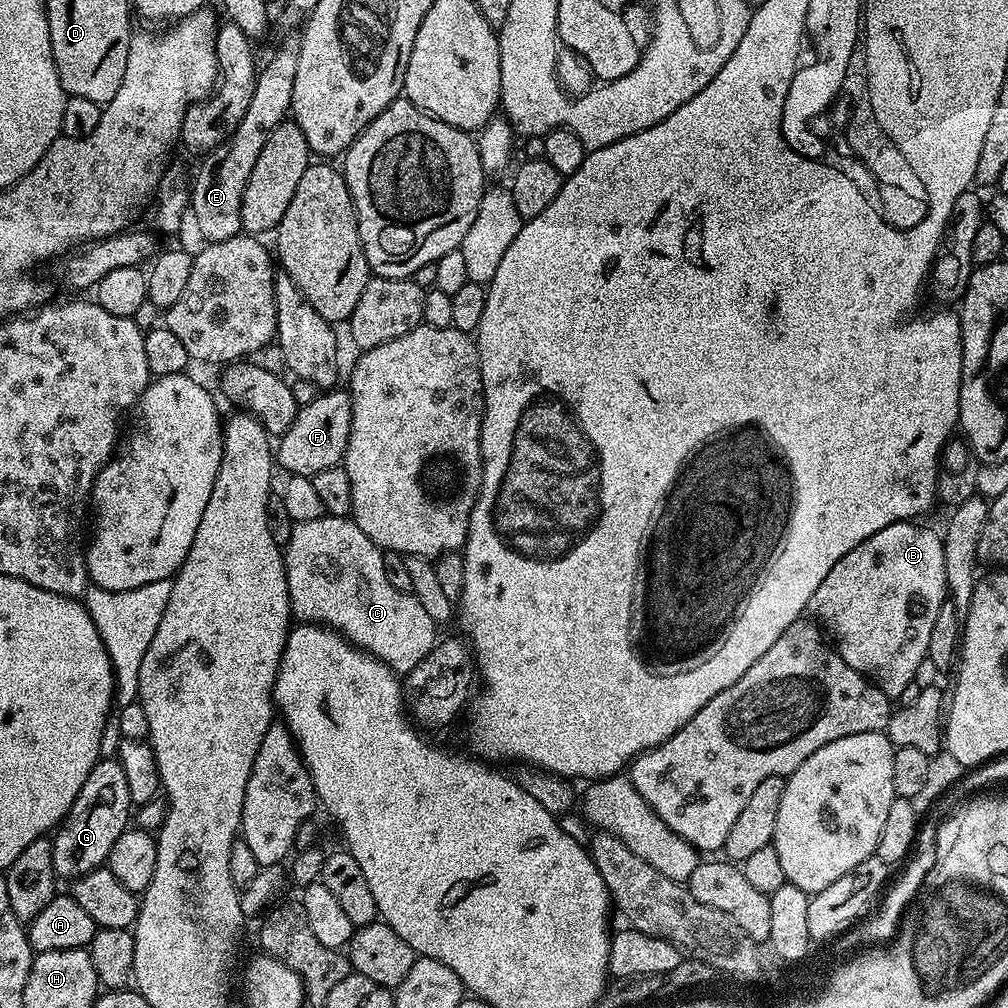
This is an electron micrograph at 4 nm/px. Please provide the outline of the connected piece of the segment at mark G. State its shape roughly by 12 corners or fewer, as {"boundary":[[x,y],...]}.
{"boundary":[[102,758],[51,837],[57,877],[107,861],[133,808]]}

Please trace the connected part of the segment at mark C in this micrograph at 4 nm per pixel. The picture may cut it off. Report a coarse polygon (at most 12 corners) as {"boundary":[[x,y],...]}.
{"boundary":[[348,516],[293,524],[297,621],[407,674],[438,643]]}

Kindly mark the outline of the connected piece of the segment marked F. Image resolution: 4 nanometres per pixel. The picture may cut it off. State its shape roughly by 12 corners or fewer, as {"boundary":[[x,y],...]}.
{"boundary":[[324,390],[297,407],[274,456],[294,476],[337,467],[352,398]]}

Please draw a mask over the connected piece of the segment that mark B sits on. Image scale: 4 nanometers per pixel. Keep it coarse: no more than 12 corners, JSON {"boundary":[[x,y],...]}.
{"boundary":[[897,522],[807,611],[899,698],[947,596],[941,533]]}

